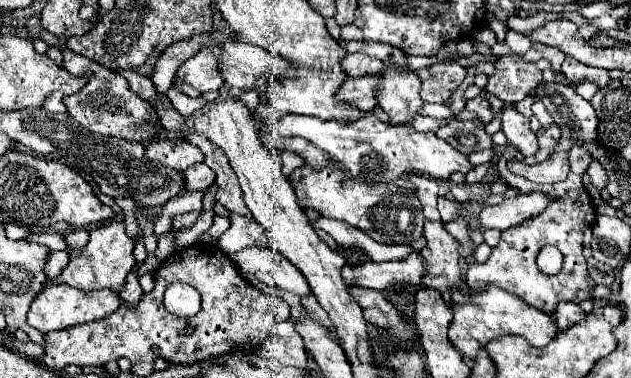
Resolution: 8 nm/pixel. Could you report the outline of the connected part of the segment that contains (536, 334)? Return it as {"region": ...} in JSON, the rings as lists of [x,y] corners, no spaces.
{"region":[[[490,286],[486,292],[474,292],[472,296],[454,292],[452,294],[452,312],[454,312],[454,320],[450,324],[448,338],[450,338],[452,346],[470,360],[476,358],[476,352],[480,348],[484,348],[486,344],[490,344],[492,340],[496,340],[500,336],[514,334],[514,336],[526,338],[532,346],[546,346],[558,334],[556,322],[550,314],[546,314],[534,306],[528,306],[514,294],[508,294],[506,290],[500,290],[496,286]]]}

